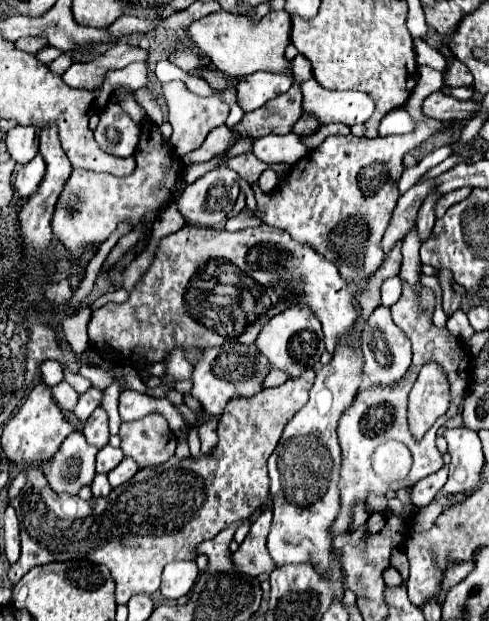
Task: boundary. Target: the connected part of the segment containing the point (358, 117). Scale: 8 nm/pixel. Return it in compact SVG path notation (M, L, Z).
M314 79L302 83L304 113L314 113L320 123L360 125L374 113L374 101L360 91L328 91Z

